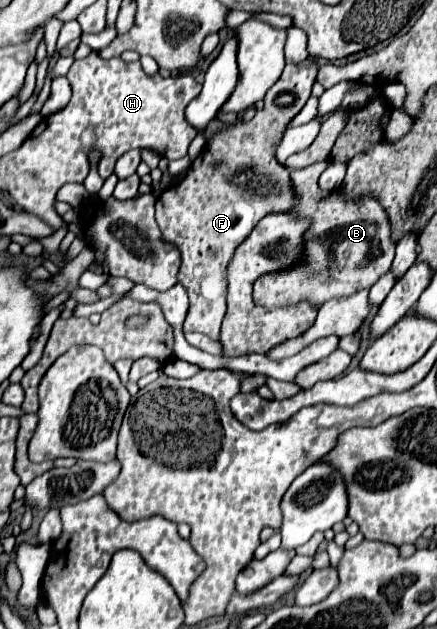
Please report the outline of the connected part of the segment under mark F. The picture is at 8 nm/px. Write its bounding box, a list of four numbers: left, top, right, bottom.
[157,63,317,337]

